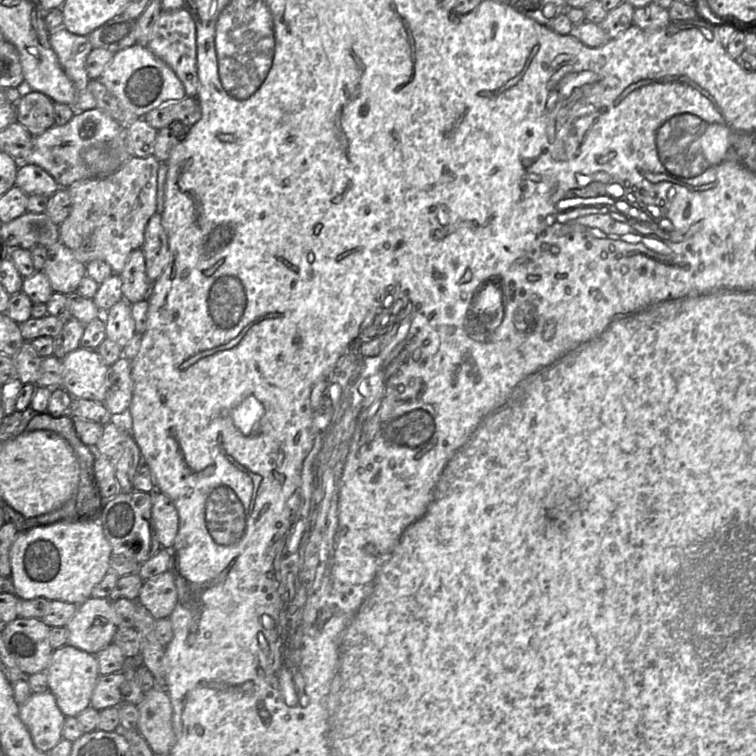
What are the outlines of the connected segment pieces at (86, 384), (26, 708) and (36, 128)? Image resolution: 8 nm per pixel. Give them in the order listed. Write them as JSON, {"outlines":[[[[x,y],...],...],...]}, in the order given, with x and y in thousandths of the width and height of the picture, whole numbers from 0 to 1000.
{"outlines":[[[[102,459],[81,475],[82,509],[97,526],[138,532],[144,485],[127,463]]],[[[67,914],[42,917],[25,933],[25,948],[36,962],[45,987],[65,996],[83,976],[86,947]]],[[[33,118],[21,136],[21,160],[44,180],[52,180],[71,165],[71,135],[60,124]]]]}

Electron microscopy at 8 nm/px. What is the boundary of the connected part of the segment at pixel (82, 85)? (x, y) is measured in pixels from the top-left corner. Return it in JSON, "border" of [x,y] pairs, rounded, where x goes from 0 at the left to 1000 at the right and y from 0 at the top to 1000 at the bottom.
{"border":[[[82,34],[65,44],[65,56],[82,90],[99,114],[99,136],[95,140],[98,143],[98,151],[99,148],[110,148],[127,143],[126,130],[116,118],[119,104],[112,91],[114,78],[123,65],[116,48],[97,45]]]}

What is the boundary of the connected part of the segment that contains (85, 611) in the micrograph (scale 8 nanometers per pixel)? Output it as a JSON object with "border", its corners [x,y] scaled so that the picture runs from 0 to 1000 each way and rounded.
{"border":[[[116,791],[103,800],[86,829],[89,852],[128,865],[149,849],[155,833],[148,796],[143,791]]]}

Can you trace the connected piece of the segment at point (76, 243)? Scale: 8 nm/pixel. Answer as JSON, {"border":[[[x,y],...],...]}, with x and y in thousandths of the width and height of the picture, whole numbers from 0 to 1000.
{"border":[[[204,205],[192,209],[175,206],[146,231],[95,242],[87,249],[95,265],[95,276],[91,286],[78,298],[79,319],[106,347],[114,349],[127,343],[136,344],[146,351],[151,361],[160,361],[172,335],[188,328],[193,298],[208,280],[209,222],[210,213]]]}

